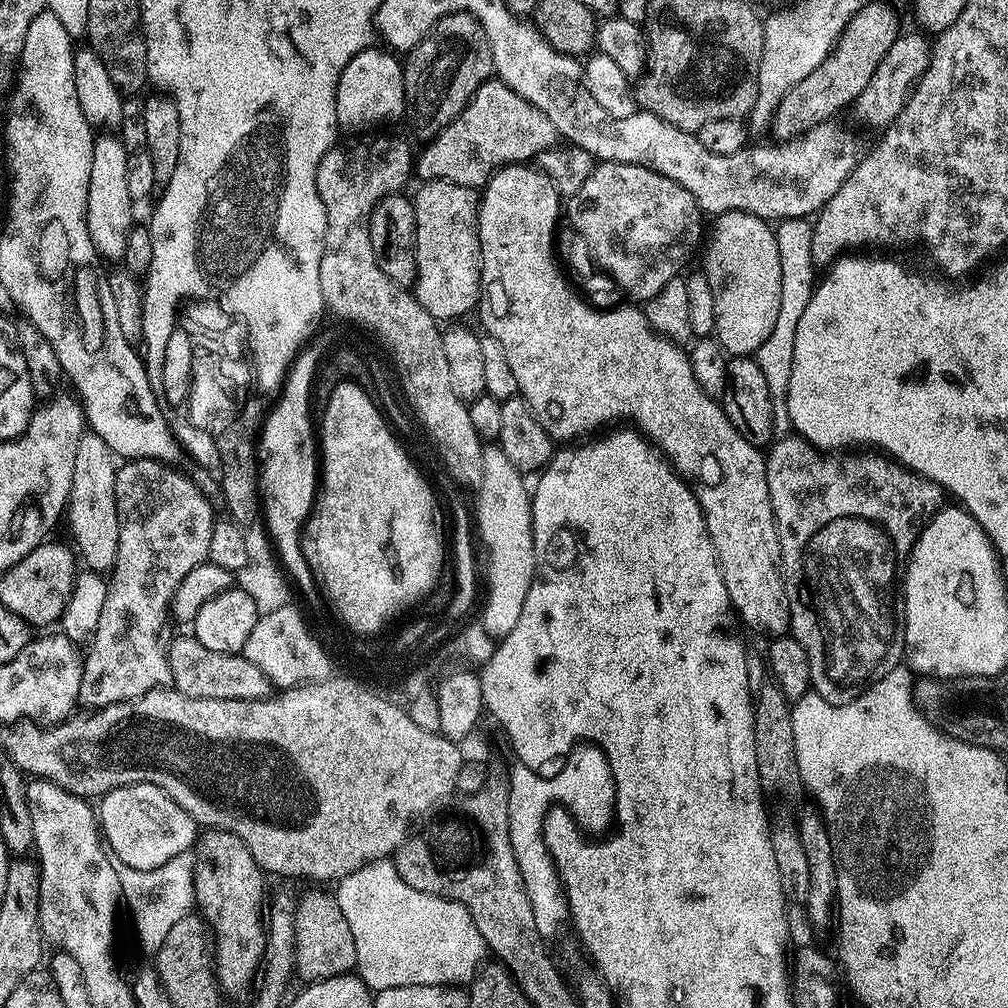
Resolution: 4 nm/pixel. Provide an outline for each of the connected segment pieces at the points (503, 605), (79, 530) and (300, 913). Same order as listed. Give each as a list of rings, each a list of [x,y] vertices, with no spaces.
[[[488,442],[482,450],[482,486],[479,495],[474,500],[474,524],[480,527],[478,540],[484,543],[488,551],[488,601],[484,604],[484,629],[493,638],[505,638],[518,626],[518,620],[527,602],[527,594],[531,591],[538,576],[538,561],[536,559],[536,543],[532,533],[532,497],[530,488],[524,485],[525,473],[519,472],[506,458],[506,450],[502,450],[499,443]]]
[[[86,434],[82,442],[78,442],[78,454],[74,457],[74,482],[72,493],[68,496],[66,520],[68,518],[72,534],[76,538],[75,551],[83,567],[89,572],[111,573],[118,558],[118,510],[114,498],[117,467],[117,457],[113,456],[102,438]]]
[[[314,892],[300,906],[297,905],[295,913],[295,975],[301,976],[304,982],[313,982],[351,973],[356,966],[354,933],[350,930],[350,922],[346,922],[346,914],[342,914],[342,906],[338,906],[335,895],[326,896],[322,892]]]

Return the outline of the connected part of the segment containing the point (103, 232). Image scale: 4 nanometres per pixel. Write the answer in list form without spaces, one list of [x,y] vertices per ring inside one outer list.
[[[97,135],[92,141],[92,157],[90,158],[90,182],[88,183],[88,213],[86,214],[86,222],[88,223],[88,233],[90,238],[94,242],[97,253],[101,257],[107,258],[110,256],[112,259],[119,261],[123,257],[126,250],[126,238],[128,237],[128,231],[132,229],[134,223],[134,217],[132,217],[132,208],[134,208],[134,202],[130,198],[130,186],[128,185],[128,158],[130,152],[129,149],[124,149],[124,144],[116,136],[100,136]]]

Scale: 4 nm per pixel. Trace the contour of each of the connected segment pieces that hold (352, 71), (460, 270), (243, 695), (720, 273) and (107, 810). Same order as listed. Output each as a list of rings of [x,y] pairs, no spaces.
[[[376,46],[366,47],[354,54],[340,72],[336,83],[336,123],[341,129],[364,132],[379,124],[405,119],[404,66],[391,51],[383,51],[379,52]]]
[[[430,180],[419,185],[414,195],[416,205],[416,301],[438,322],[456,322],[480,303],[480,243],[476,233],[478,196],[466,186],[445,180]]]
[[[177,635],[168,646],[172,682],[177,692],[190,698],[230,698],[231,700],[263,700],[273,691],[272,681],[242,654],[218,654],[206,650],[195,635]]]
[[[723,212],[715,220],[702,265],[714,297],[714,336],[729,357],[752,356],[778,322],[782,284],[776,234],[767,221],[745,212]]]
[[[123,784],[120,788],[110,790],[98,800],[98,823],[106,847],[114,850],[126,866],[134,870],[154,870],[170,858],[189,851],[197,843],[198,825],[178,802],[174,802],[158,786],[153,784]]]

